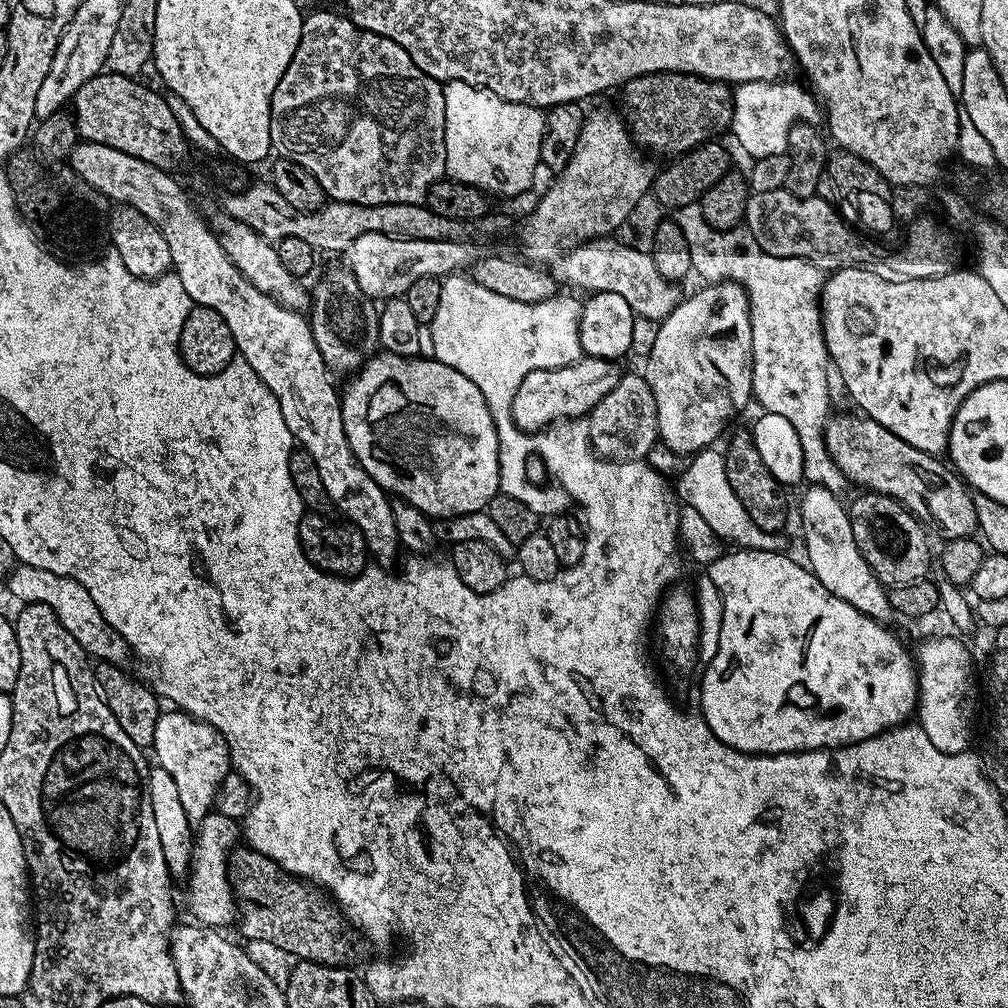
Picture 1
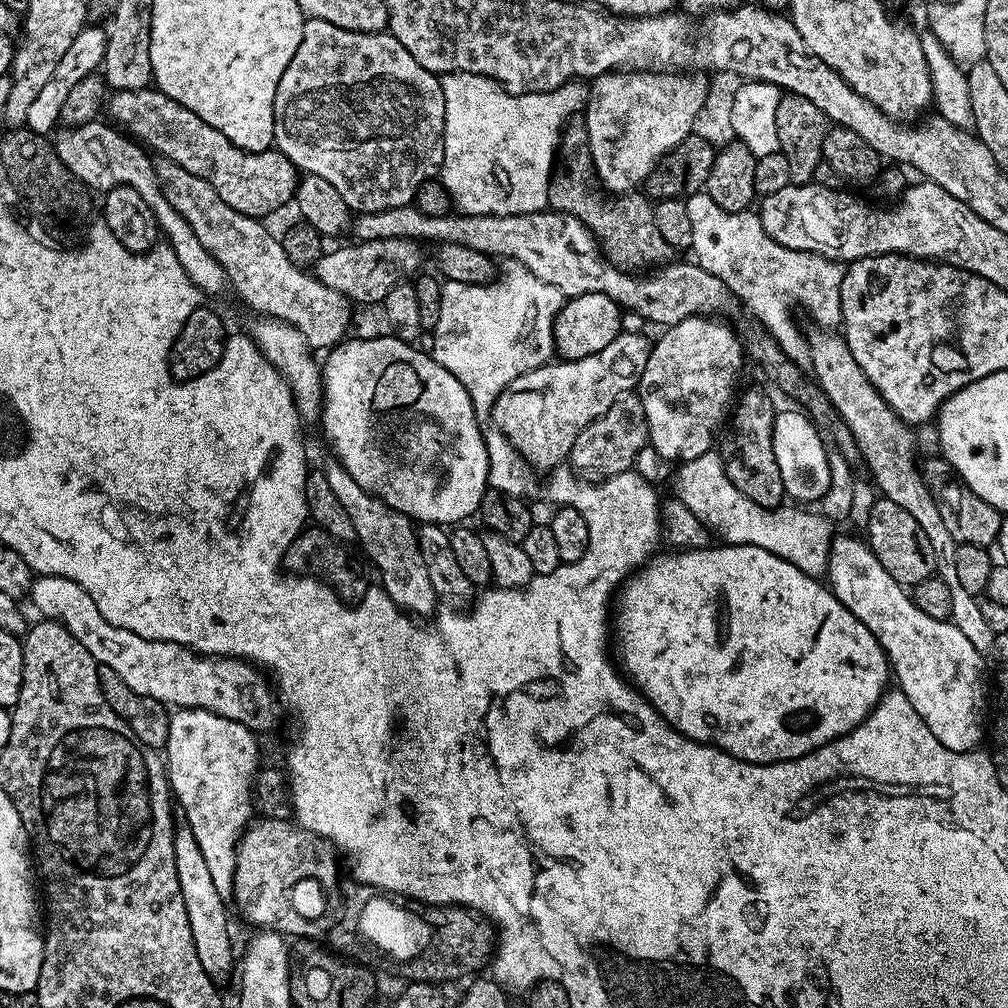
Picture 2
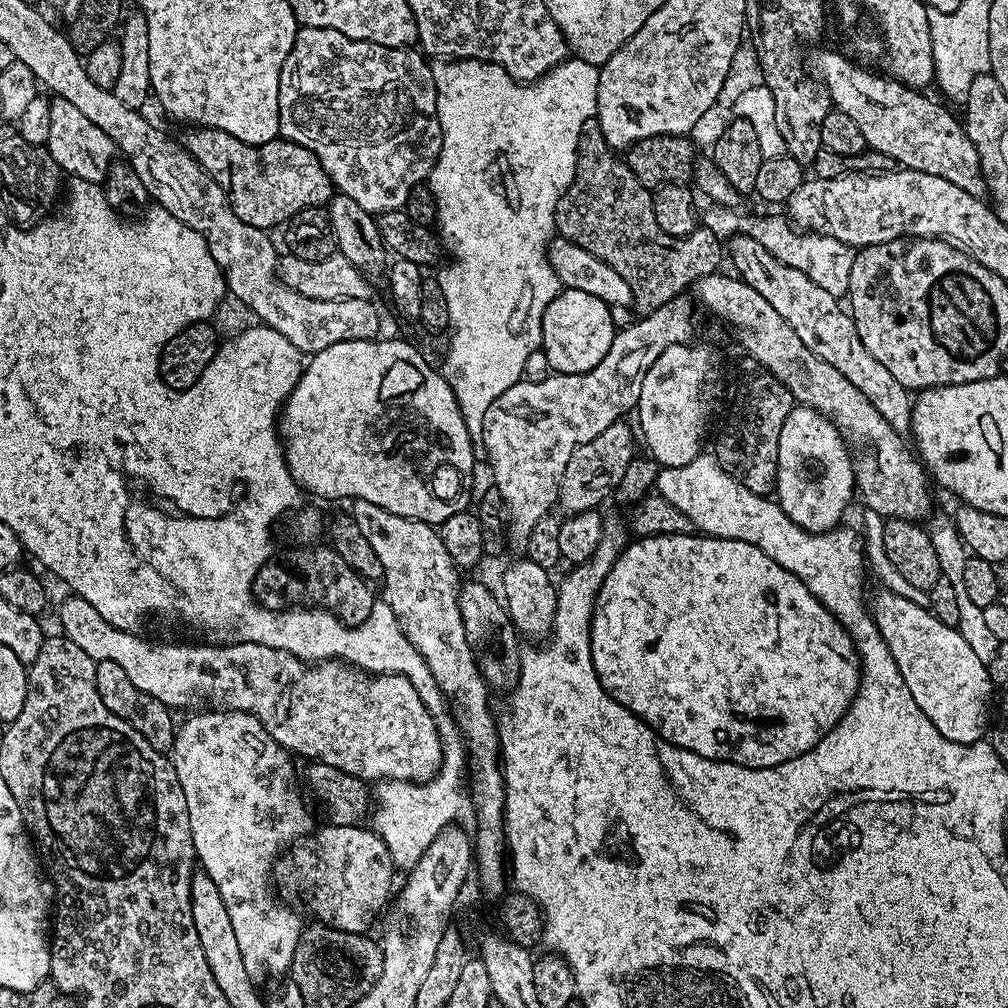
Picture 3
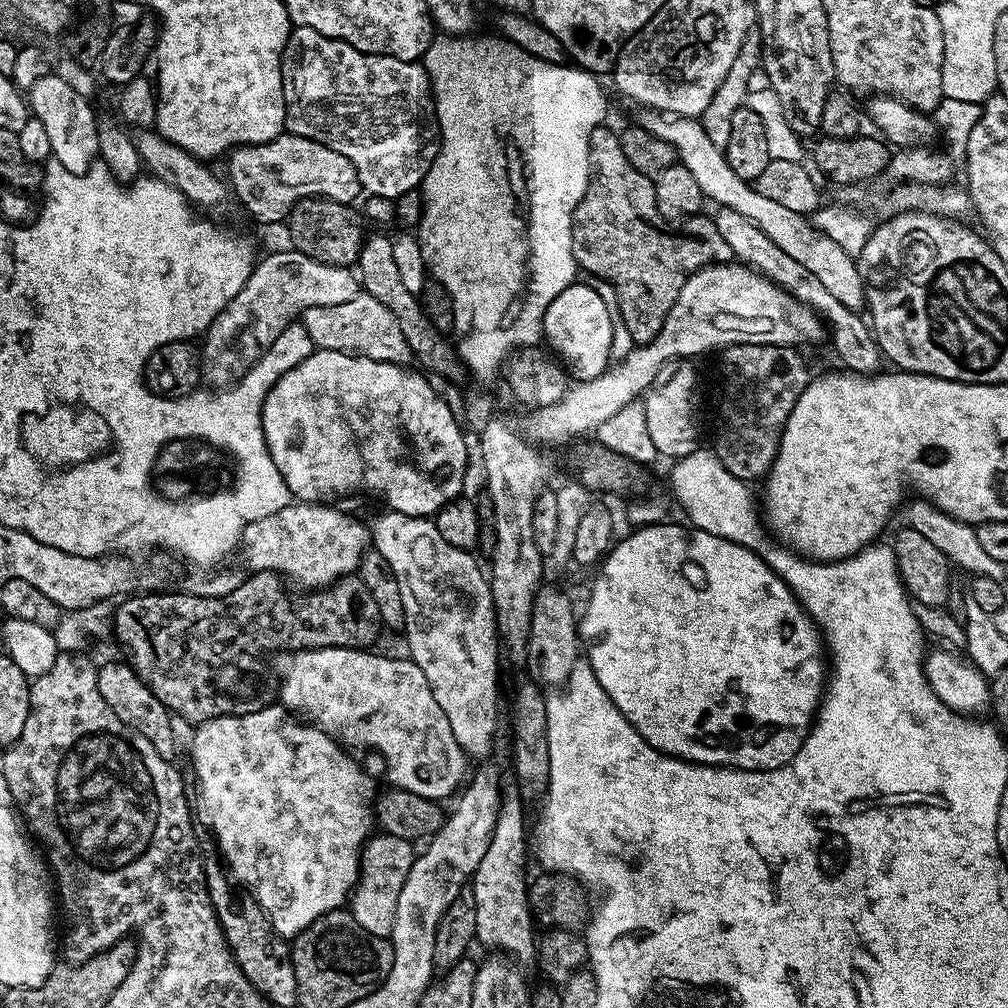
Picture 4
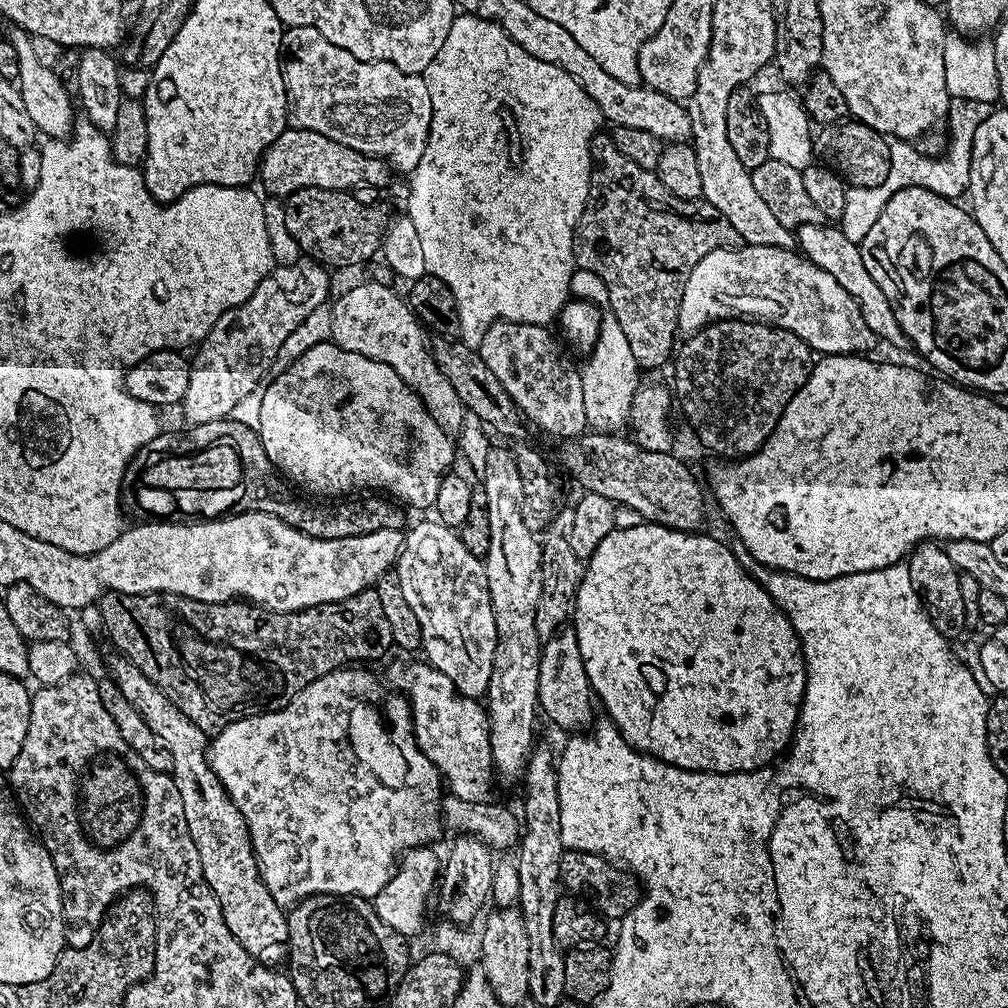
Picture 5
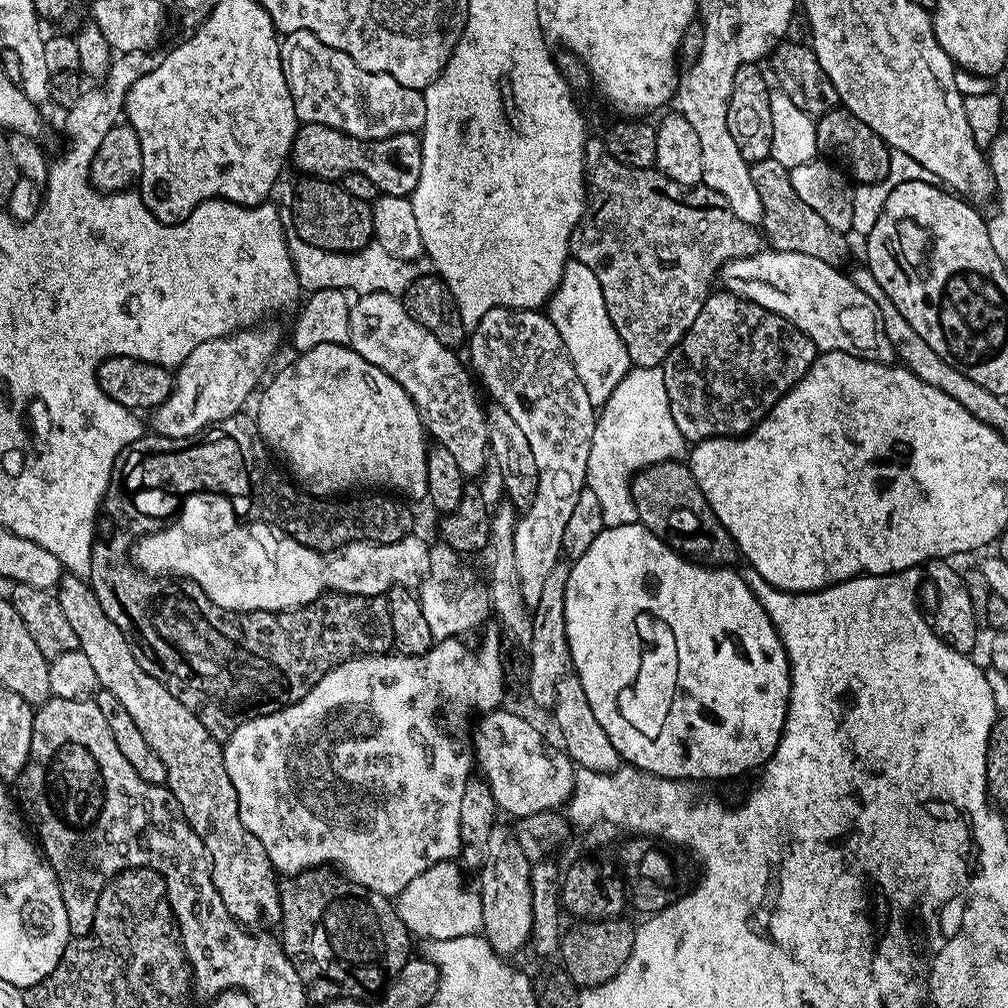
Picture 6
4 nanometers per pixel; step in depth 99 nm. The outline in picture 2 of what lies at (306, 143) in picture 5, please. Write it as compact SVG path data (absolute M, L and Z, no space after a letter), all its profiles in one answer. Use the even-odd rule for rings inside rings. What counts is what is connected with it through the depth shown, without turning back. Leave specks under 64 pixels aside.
M152 86L137 92L113 91L107 97L107 106L113 125L119 126L157 157L172 160L182 170L190 170L190 174L198 174L210 182L226 206L247 216L265 218L283 204L293 203L298 170L279 150L247 152L234 146L222 130L214 130L210 122L202 122L198 114L186 110L186 106Z

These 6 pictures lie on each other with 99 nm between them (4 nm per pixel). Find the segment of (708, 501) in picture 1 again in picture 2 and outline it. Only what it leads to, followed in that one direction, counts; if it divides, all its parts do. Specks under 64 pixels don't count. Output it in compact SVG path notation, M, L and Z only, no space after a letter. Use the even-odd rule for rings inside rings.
M713 450L706 454L699 455L698 458L683 461L673 473L670 485L674 492L673 497L682 501L683 505L699 521L702 521L723 543L740 545L752 544L761 546L762 549L769 550L770 554L778 554L778 558L782 558L786 562L790 562L794 566L798 566L798 570L802 570L808 576L817 578L823 577L828 570L828 551L832 548L834 539L834 531L832 532L832 524L824 516L819 516L816 512L807 512L807 507L792 506L796 508L787 508L781 506L778 508L764 508L758 506L757 503L751 502L750 498L742 494L725 473L724 460L721 458L719 451Z

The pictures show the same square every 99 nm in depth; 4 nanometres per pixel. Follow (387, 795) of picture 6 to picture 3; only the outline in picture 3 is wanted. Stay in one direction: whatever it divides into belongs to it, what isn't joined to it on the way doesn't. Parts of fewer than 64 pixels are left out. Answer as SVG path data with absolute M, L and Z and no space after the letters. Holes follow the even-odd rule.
M207 710L189 715L189 720L177 727L176 740L172 743L170 759L174 770L178 774L178 782L182 786L182 794L186 794L186 808L190 814L190 830L192 831L192 841L196 847L196 858L199 867L204 873L214 880L222 900L226 904L227 913L230 914L231 925L234 926L235 937L238 938L239 949L242 950L242 959L246 964L246 971L250 978L255 982L268 980L271 976L280 976L289 971L294 958L294 950L300 941L302 923L300 916L296 912L291 912L284 904L279 904L272 897L272 888L268 885L268 879L271 881L274 876L274 865L278 857L285 851L286 846L301 838L309 835L308 830L308 808L300 801L300 796L296 793L296 788L292 785L292 764L289 753L285 752L284 747L270 738L270 734L249 712L209 712Z

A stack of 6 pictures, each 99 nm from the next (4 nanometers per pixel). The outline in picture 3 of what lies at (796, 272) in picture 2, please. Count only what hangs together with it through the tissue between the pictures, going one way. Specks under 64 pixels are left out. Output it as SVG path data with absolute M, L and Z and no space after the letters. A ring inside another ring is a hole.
M723 204L708 206L708 209L705 212L703 209L702 212L703 227L721 238L729 238L739 232L744 233L760 242L778 262L794 267L795 270L802 270L804 274L809 275L827 293L837 298L847 297L855 256L855 251L848 244L838 242L829 235L821 235L819 232L797 230L790 223L789 217L782 212L772 216L756 216L753 220L747 220L746 217L739 216L736 210L735 207Z

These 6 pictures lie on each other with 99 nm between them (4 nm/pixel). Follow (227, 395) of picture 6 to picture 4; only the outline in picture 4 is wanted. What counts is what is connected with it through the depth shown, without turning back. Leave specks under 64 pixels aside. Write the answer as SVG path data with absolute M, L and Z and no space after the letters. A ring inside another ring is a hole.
M295 250L288 252L272 252L264 261L257 263L248 275L247 280L234 294L234 298L214 318L214 322L203 333L202 341L202 376L212 386L227 386L235 384L240 377L245 376L252 365L282 334L282 330L293 323L308 308L333 308L342 302L350 302L350 298L361 295L361 281L351 267L339 268L333 264L323 264L306 254Z

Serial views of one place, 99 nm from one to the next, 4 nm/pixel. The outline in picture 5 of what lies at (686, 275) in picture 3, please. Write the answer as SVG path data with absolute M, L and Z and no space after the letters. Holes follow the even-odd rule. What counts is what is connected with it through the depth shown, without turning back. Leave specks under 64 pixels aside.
M601 130L592 136L591 158L593 170L591 185L588 187L588 199L591 202L585 205L584 213L574 229L573 261L579 269L590 270L598 274L602 282L606 282L608 308L620 327L619 335L629 344L641 369L656 368L667 360L669 363L673 355L678 337L678 310L684 284L688 281L684 272L664 272L664 268L660 268L660 208L664 208L664 212L668 212L668 208L680 208L680 212L689 212L691 206L687 200L672 204L675 195L666 190L656 173L643 170L619 154L607 131Z

